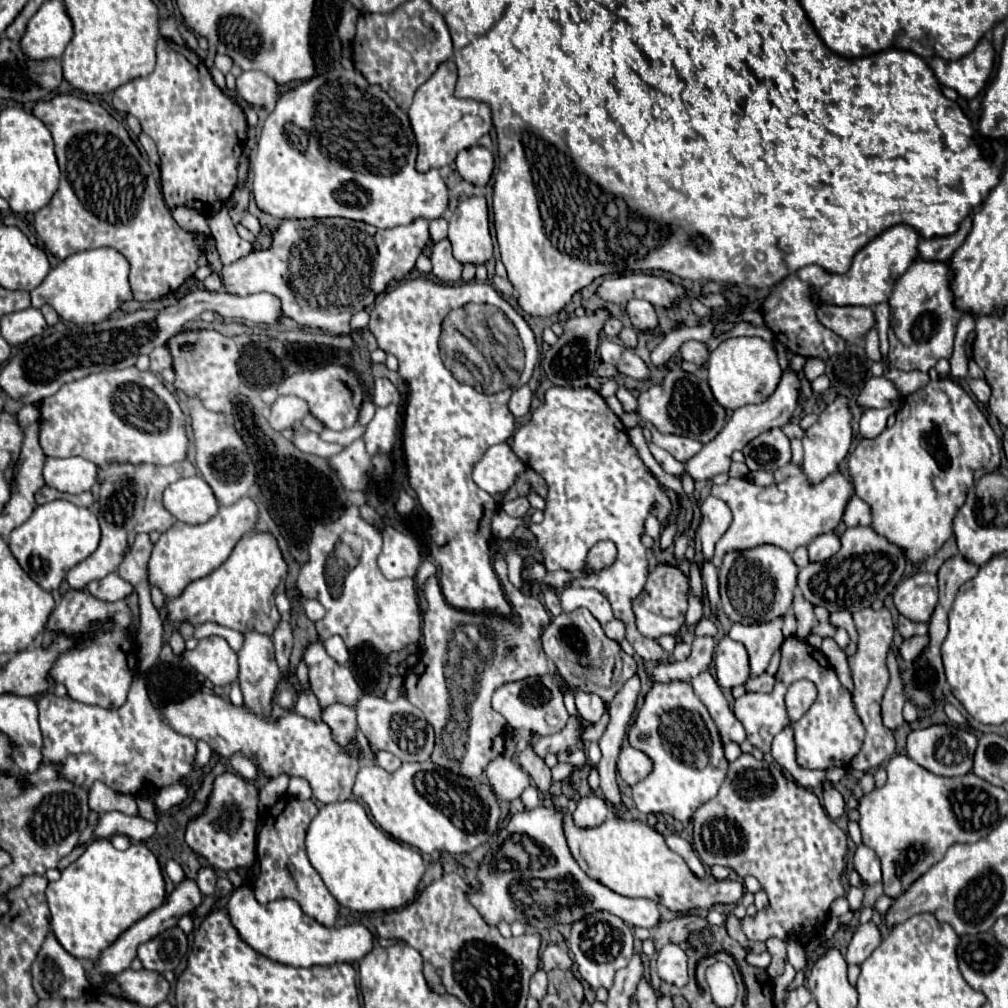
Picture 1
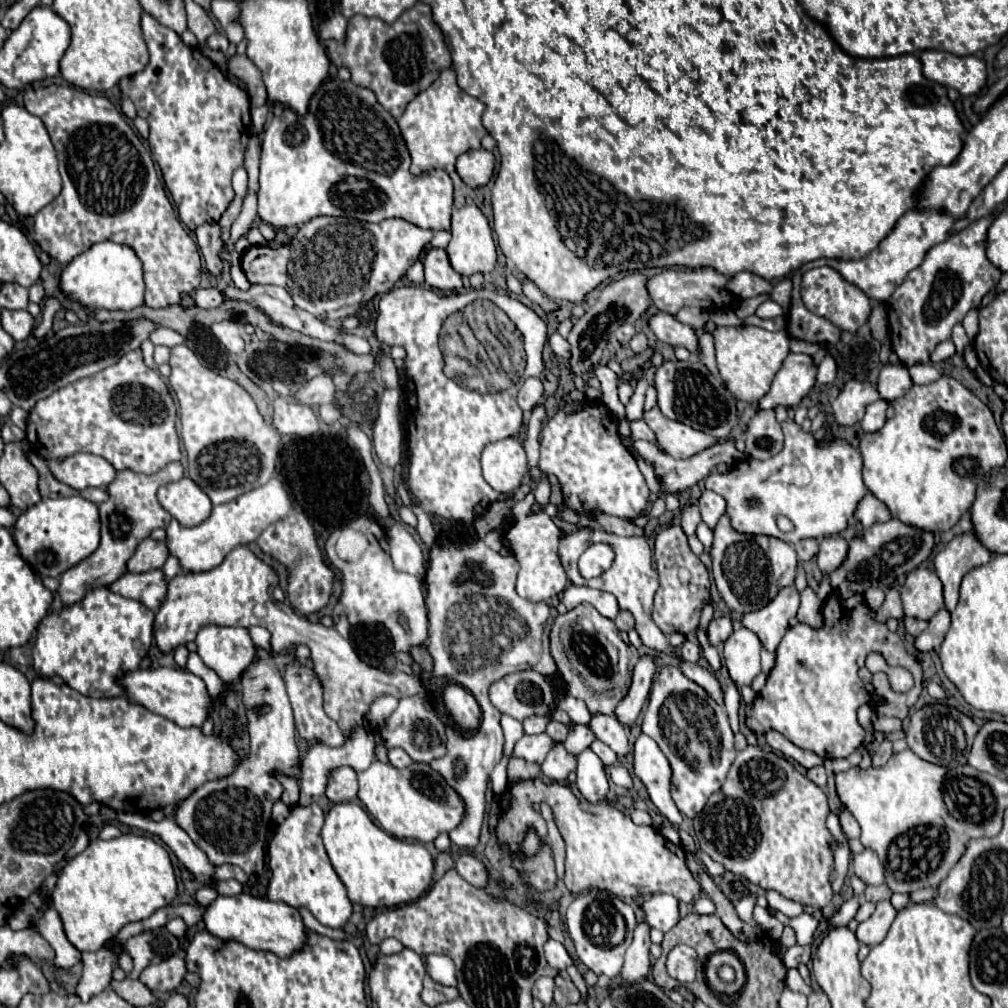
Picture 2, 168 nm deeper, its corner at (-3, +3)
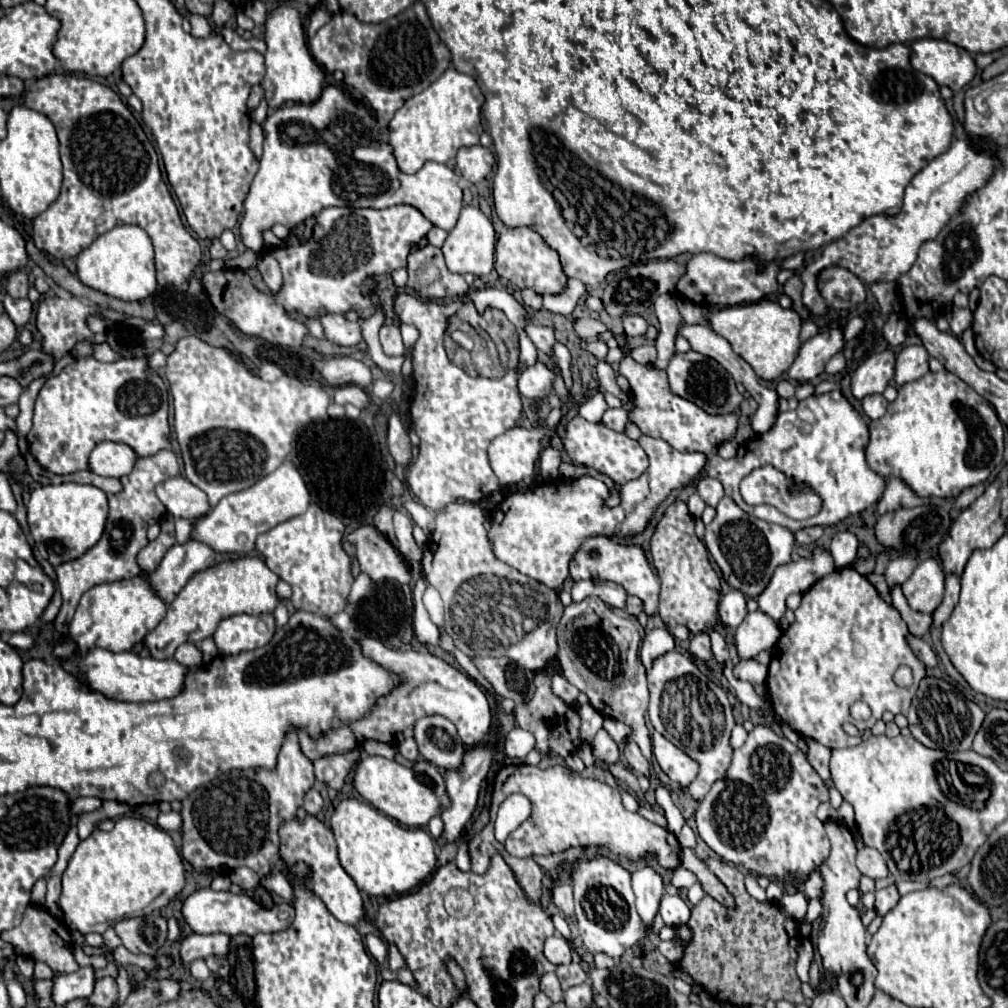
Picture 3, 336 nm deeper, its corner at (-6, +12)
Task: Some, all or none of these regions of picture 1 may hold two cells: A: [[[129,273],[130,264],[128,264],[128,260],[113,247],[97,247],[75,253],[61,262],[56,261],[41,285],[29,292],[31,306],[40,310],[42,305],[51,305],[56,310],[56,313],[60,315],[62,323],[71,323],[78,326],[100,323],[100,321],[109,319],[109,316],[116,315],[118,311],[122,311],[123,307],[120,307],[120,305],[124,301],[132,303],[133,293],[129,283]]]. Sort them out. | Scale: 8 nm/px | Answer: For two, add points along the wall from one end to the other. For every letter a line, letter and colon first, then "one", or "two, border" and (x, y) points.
A: one

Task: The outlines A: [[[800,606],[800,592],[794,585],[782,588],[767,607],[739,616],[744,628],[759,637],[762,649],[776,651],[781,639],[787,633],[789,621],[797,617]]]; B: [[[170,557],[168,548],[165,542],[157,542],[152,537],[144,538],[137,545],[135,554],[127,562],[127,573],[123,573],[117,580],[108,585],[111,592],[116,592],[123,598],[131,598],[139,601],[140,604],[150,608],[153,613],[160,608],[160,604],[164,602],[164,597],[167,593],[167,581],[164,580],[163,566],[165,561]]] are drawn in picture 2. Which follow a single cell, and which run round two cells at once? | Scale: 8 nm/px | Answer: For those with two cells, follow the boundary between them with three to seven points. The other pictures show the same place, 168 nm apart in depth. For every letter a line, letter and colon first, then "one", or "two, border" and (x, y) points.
A: one
B: two, border (161, 569), (141, 572), (128, 571)

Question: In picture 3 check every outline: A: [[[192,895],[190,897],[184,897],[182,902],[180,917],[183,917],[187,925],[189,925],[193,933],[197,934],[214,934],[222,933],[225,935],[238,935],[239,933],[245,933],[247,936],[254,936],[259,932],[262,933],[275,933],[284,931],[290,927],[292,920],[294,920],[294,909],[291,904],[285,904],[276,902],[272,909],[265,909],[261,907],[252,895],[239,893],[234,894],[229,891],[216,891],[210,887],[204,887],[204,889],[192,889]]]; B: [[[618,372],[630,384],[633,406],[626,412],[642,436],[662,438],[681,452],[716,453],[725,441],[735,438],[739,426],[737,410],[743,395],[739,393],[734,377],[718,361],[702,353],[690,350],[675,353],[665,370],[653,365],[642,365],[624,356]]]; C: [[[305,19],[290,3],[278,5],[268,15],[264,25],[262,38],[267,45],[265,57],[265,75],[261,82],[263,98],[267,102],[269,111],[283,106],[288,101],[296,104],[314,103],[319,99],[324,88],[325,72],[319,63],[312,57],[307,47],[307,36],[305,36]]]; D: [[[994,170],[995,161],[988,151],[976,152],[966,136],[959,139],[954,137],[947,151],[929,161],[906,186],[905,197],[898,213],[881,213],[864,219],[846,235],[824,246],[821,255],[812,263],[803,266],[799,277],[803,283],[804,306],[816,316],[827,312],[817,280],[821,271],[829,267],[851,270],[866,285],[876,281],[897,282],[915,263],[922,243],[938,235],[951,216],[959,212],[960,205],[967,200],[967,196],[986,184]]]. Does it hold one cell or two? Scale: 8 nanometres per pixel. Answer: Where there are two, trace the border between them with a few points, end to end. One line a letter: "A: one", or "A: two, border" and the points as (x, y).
A: one
B: two, border (665, 369), (669, 387), (674, 392), (691, 400), (712, 414), (736, 412)
C: one
D: one

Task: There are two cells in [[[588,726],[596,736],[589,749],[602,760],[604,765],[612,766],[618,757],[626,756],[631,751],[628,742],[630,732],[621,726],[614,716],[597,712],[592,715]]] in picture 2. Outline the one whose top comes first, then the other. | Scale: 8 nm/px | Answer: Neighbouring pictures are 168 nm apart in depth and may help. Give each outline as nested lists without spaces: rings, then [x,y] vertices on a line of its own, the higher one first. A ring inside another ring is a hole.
[[[597,712],[592,715],[588,726],[595,733],[596,740],[600,740],[614,750],[617,757],[626,756],[631,751],[628,742],[630,732],[621,726],[614,716]]]
[[[595,739],[595,741],[590,744],[589,749],[592,750],[606,766],[612,766],[617,762],[617,753],[600,740]]]

